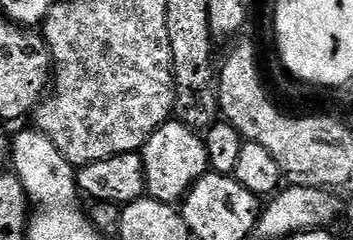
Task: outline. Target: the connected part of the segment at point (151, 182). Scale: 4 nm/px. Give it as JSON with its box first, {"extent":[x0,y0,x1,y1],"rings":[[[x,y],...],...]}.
{"extent":[140,123,209,205],"rings":[[[163,123],[140,148],[140,160],[144,166],[147,198],[173,205],[179,204],[201,177],[209,174],[208,154],[203,138],[186,123]]]}

